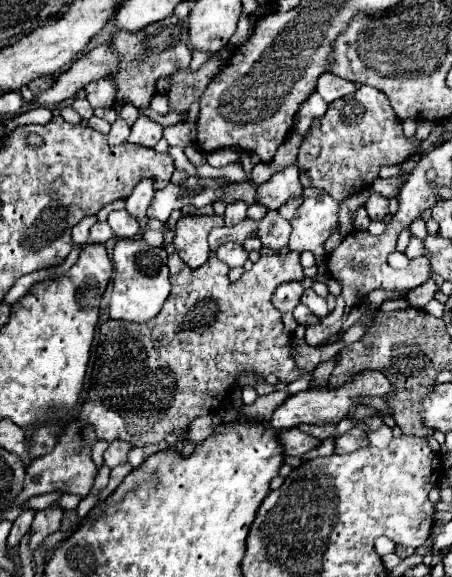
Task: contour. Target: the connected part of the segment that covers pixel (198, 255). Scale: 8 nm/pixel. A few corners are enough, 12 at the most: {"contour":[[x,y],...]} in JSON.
{"contour":[[182,216],[174,248],[190,268],[208,256],[208,232],[222,216]]}

